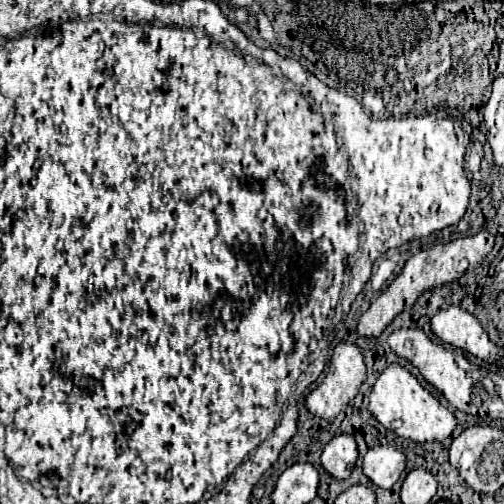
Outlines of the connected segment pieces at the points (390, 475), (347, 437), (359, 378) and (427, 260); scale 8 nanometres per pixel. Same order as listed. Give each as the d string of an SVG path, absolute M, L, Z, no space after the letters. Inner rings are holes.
M375 446L363 456L365 476L379 488L391 488L405 470L407 456L393 446Z
M339 434L329 440L321 454L321 466L333 476L333 478L349 478L355 462L357 462L359 450L357 442L351 434Z
M339 342L333 350L327 374L323 378L323 382L307 396L305 406L311 414L319 416L319 418L327 418L333 420L341 410L345 410L345 406L359 394L361 384L365 382L367 376L367 368L365 368L365 358L363 358L363 350L355 344L349 342Z
M479 232L475 236L467 236L467 238L457 238L453 242L447 242L447 244L437 244L437 246L431 246L427 250L419 250L417 254L413 254L401 274L379 294L377 300L371 302L369 310L361 316L359 324L357 324L357 332L359 336L367 336L367 338L373 338L373 336L379 336L387 324L397 316L401 314L405 308L411 308L415 304L415 300L425 292L425 290L431 290L435 286L441 286L441 284L447 284L455 278L459 278L463 272L475 268L481 264L481 260L491 252L495 244L495 238L493 234L489 232Z

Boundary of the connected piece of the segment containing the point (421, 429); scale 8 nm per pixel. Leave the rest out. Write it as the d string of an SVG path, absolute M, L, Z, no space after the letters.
M399 364L387 366L383 374L377 378L369 396L369 410L387 430L393 430L397 436L415 442L445 440L457 426L455 414L447 406L443 406L429 390L425 390L407 368Z

